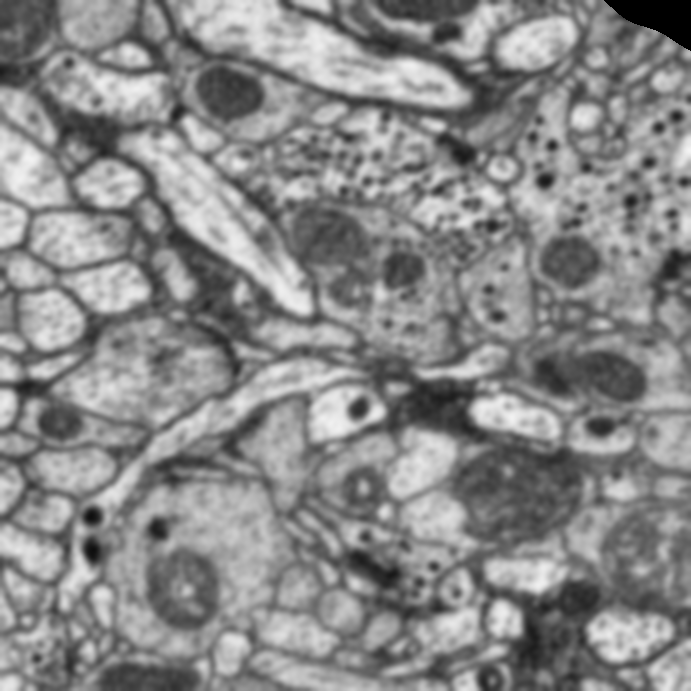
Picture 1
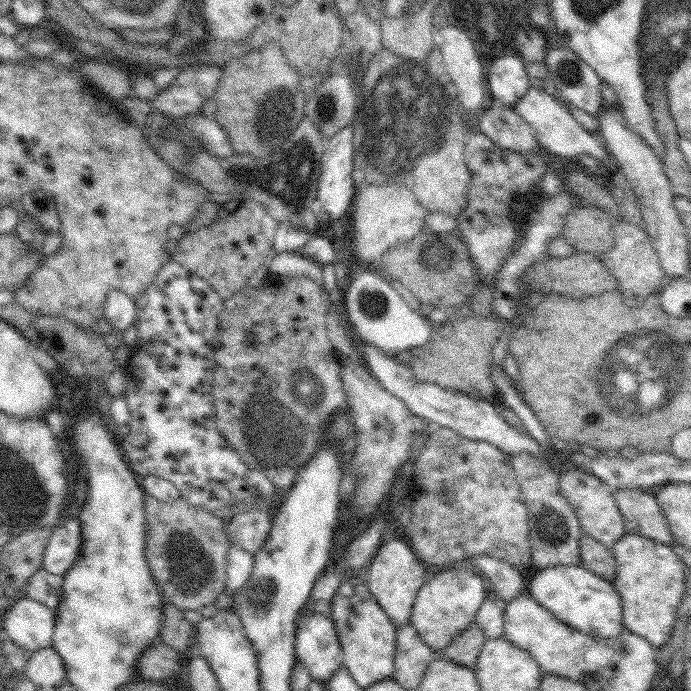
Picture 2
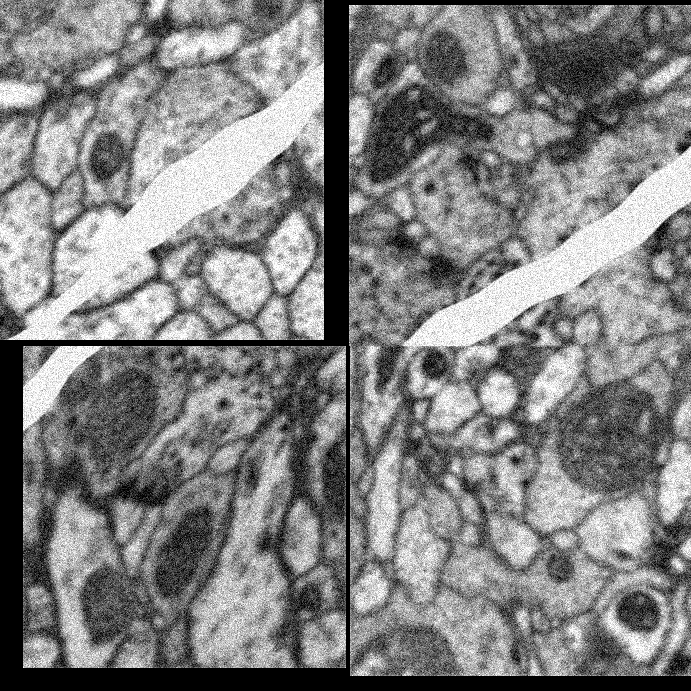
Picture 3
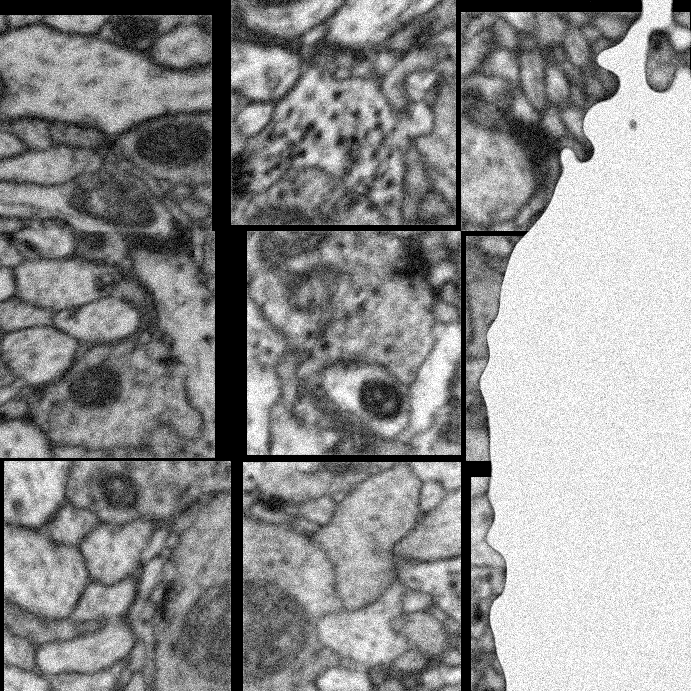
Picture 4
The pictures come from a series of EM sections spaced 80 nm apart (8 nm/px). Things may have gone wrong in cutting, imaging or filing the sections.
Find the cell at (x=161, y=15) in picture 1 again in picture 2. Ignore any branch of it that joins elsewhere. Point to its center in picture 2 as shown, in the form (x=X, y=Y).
(x=160, y=663)

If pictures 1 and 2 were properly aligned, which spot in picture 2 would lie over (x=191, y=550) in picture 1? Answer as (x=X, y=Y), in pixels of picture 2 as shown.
(x=600, y=380)

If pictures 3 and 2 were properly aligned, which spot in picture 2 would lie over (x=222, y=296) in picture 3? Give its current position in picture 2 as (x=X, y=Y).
(x=462, y=625)

